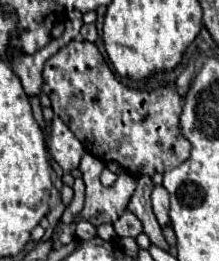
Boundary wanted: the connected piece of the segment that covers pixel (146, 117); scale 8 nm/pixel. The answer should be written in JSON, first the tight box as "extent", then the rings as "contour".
{"extent":[42,41,188,175],"contour":[[[78,41],[78,49],[74,45],[62,47],[56,55],[52,55],[46,61],[44,73],[42,73],[42,93],[46,93],[52,101],[52,109],[56,117],[60,117],[68,129],[84,143],[84,149],[98,157],[104,163],[116,161],[122,165],[130,175],[152,175],[154,171],[166,173],[172,171],[172,167],[178,167],[188,159],[188,141],[180,135],[178,119],[180,119],[180,107],[182,97],[178,95],[176,85],[160,85],[152,91],[138,91],[132,89],[116,79],[112,69],[108,67],[106,59],[100,55],[98,47],[88,41]]]}

